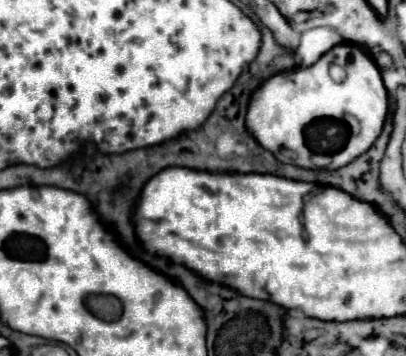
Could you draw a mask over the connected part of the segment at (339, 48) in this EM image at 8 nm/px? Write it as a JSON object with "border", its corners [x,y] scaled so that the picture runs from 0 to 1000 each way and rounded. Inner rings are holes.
{"border":[[[828,124],[813,146],[788,157],[788,169],[759,191],[729,191],[714,202],[695,202],[695,213],[675,213],[675,225],[655,225],[635,258],[626,258],[626,281],[616,281],[616,303],[606,320],[606,354],[621,382],[665,427],[685,438],[695,461],[724,461],[764,478],[833,478],[887,433],[897,433],[921,393],[936,382],[946,337],[956,315],[956,258],[941,230],[941,208],[926,174],[887,146],[872,124]],[[813,185],[847,185],[852,219],[847,230],[823,230],[813,219]]]}

